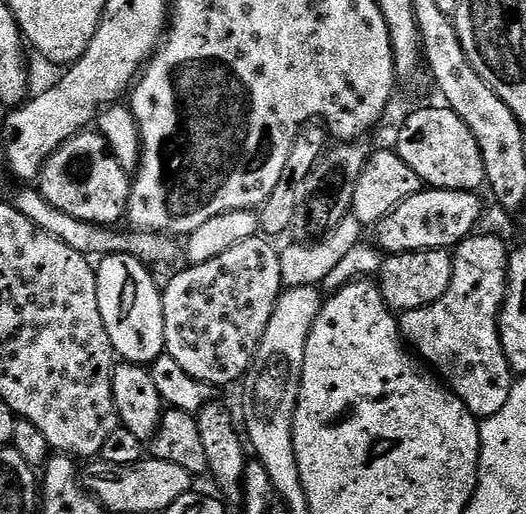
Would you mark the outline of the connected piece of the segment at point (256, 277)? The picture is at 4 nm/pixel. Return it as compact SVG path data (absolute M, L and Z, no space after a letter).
M263 236L251 237L230 247L230 251L222 251L218 259L184 267L169 279L168 286L163 286L164 347L186 375L213 387L232 385L247 376L284 285L280 254L271 244L275 245Z

